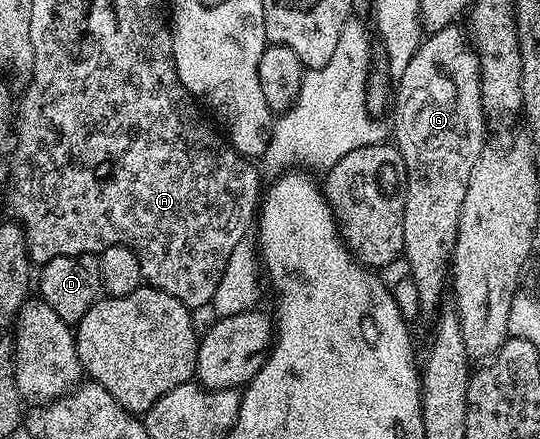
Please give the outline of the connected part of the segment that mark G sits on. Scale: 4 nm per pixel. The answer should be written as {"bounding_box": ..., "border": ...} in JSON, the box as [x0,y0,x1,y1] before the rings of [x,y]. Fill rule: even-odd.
{"bounding_box":[393,26,489,316],"border":[[[462,26],[430,32],[420,42],[409,65],[398,72],[397,79],[399,88],[397,85],[393,91],[393,142],[402,153],[407,170],[402,192],[403,255],[411,270],[409,278],[417,285],[422,314],[434,316],[440,310],[443,290],[449,287],[451,254],[455,252],[465,189],[469,189],[475,162],[489,139],[489,123],[481,101],[478,50],[472,47]]]}

